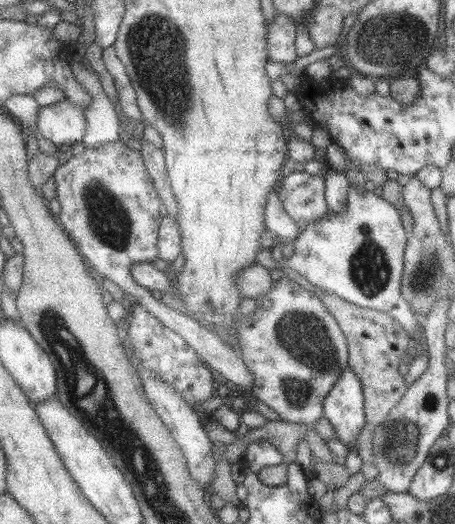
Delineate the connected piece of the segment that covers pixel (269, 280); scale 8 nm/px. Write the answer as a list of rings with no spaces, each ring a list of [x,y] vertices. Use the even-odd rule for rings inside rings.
[[[259,263],[242,269],[237,278],[237,286],[242,296],[259,300],[261,296],[268,295],[276,284],[272,272],[273,270],[268,270],[266,266]]]

